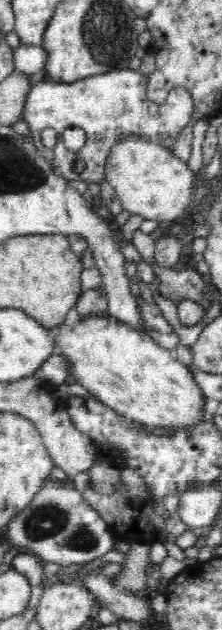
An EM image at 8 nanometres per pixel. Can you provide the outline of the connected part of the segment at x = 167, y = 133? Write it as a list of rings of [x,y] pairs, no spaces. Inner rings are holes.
[[[131,68],[92,75],[75,82],[34,80],[28,92],[23,109],[23,120],[28,123],[30,140],[40,151],[53,169],[65,180],[84,181],[84,183],[104,183],[106,180],[106,160],[110,151],[126,135],[142,135],[150,141],[170,147],[177,140],[178,134],[190,121],[194,111],[194,102],[187,89],[172,89],[168,101],[163,104],[148,99],[146,86],[148,75]],[[46,127],[57,131],[57,144],[47,148],[42,144],[40,133]],[[70,127],[84,129],[85,145],[79,151],[69,151],[62,141],[62,133]],[[76,161],[84,161],[85,170],[81,173],[72,171]]]

